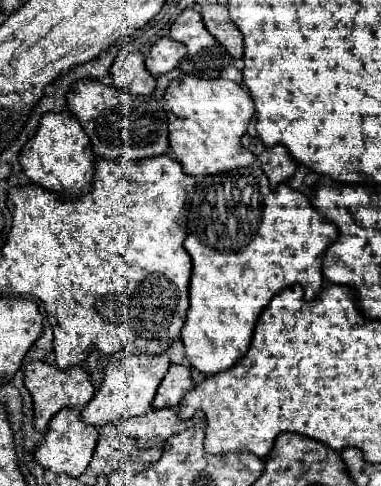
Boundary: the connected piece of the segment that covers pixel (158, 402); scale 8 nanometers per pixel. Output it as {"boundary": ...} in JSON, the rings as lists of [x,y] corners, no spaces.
{"boundary":[[[171,364],[153,398],[153,408],[177,408],[179,400],[195,386],[191,370],[181,364]]]}

